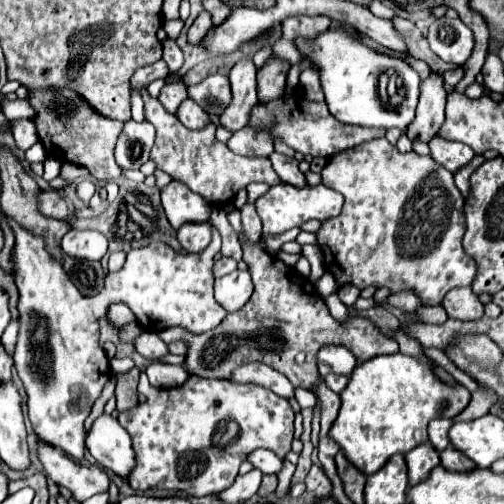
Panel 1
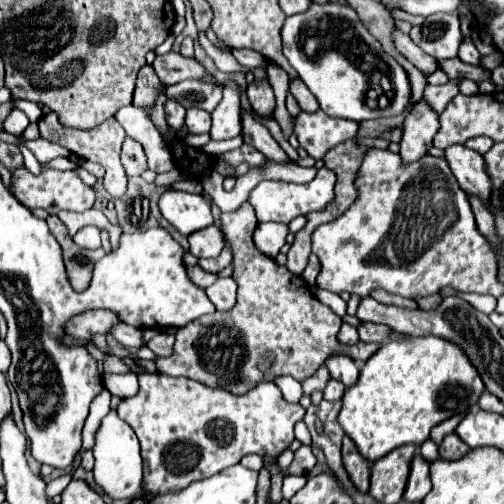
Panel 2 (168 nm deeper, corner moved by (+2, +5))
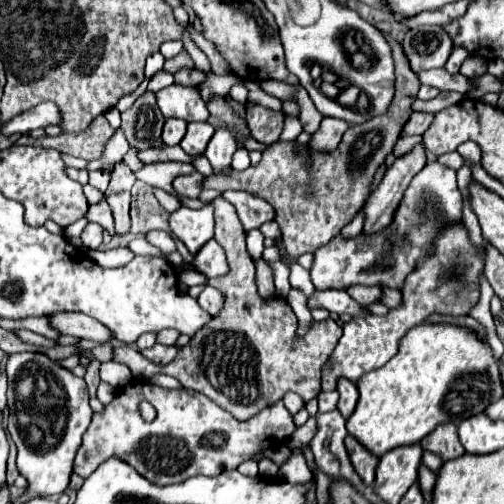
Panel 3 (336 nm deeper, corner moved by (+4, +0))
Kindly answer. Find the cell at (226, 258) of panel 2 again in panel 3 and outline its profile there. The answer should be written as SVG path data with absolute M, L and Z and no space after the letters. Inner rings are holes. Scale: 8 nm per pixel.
M181 271L181 273L177 275L177 279L179 279L179 283L183 283L183 285L187 285L187 287L203 285L203 283L207 281L207 277L203 277L203 275L197 273L197 271Z

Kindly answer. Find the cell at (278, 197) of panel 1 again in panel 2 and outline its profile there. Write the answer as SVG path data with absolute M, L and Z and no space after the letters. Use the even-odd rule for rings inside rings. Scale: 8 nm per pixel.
M325 166L319 168L317 176L307 184L293 184L293 182L283 182L283 180L263 180L251 190L249 204L255 208L259 222L289 224L293 218L297 218L301 214L325 210L327 204L331 204L335 198L335 182L337 182L335 172Z

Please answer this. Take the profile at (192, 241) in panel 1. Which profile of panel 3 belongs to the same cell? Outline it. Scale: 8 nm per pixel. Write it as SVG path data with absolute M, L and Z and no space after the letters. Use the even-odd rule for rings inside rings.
M211 239L211 241L207 243L207 247L203 247L203 249L195 255L195 267L197 267L203 275L207 275L209 279L211 279L211 277L223 277L223 275L227 275L229 263L227 263L227 257L225 257L223 247L221 247L215 239Z

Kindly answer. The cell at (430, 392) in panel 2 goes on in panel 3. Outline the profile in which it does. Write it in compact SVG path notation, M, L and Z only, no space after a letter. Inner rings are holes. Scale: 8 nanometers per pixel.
M421 323L409 329L399 345L399 353L381 369L365 373L357 381L357 387L359 401L355 413L347 419L347 431L375 455L383 455L399 445L419 443L439 423L459 423L483 413L493 401L503 397L501 371L491 347L485 345L471 329L443 323Z

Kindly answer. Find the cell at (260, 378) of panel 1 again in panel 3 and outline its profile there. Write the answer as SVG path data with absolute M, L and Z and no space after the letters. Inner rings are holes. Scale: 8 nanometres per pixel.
M287 393L287 397L283 397L283 405L287 407L287 411L291 415L297 415L305 407L305 403L301 401L301 397L295 395L295 393Z

